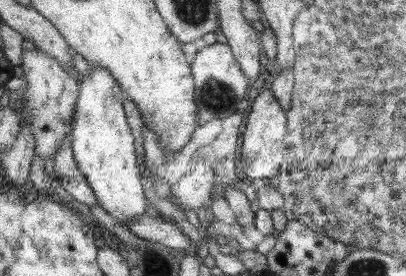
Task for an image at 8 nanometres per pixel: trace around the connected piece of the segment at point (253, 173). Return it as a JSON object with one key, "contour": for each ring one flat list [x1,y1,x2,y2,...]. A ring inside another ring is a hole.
{"contour":[[262,90,251,103,242,142,242,176,249,180,270,178,278,174,284,156,287,117,271,90]]}

